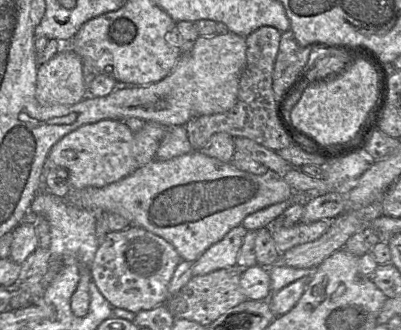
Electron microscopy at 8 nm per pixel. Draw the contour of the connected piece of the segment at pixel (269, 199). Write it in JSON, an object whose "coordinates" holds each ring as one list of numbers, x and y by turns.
{"coordinates":[[198,150,170,160,154,159,129,176,105,187,72,190,66,197,70,203,94,213,116,213,136,225,162,237,173,245,182,260,195,262,210,246,220,241,244,218,270,205,288,200,295,192,282,177,255,175,241,171,230,162,211,158]]}

